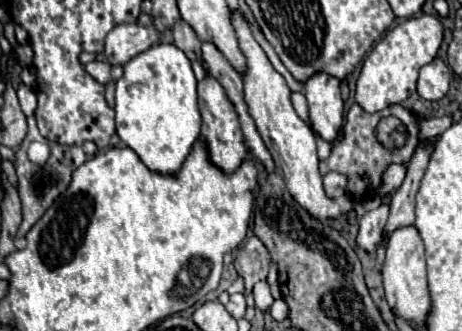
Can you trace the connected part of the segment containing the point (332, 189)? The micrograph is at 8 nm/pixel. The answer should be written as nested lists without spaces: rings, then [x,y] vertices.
[[[328,173],[324,177],[324,189],[328,197],[340,197],[346,193],[346,185],[348,185],[348,177],[342,173]]]

